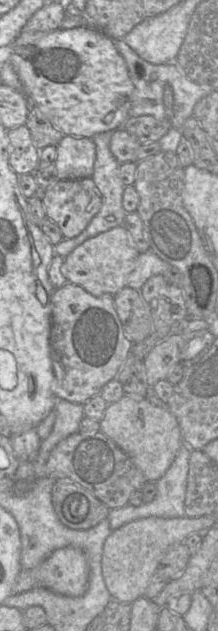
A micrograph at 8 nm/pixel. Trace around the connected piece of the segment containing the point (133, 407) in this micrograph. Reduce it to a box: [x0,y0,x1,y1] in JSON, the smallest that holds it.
[99,395,183,482]

